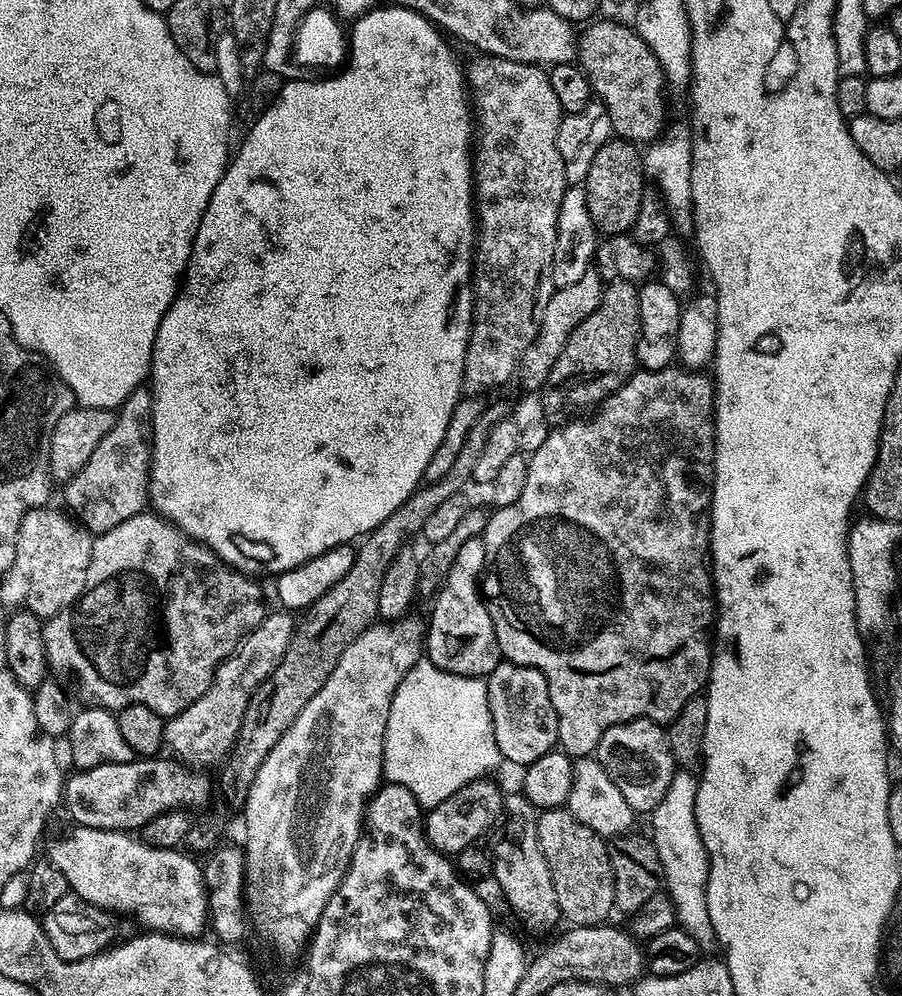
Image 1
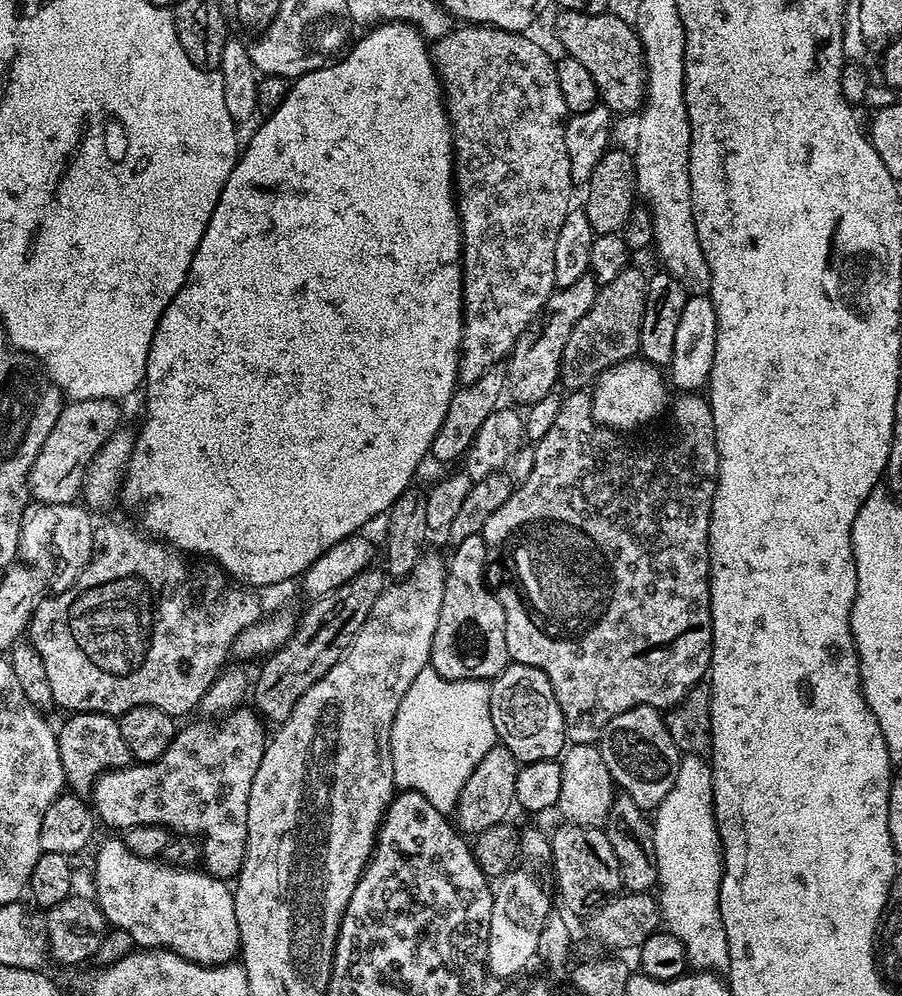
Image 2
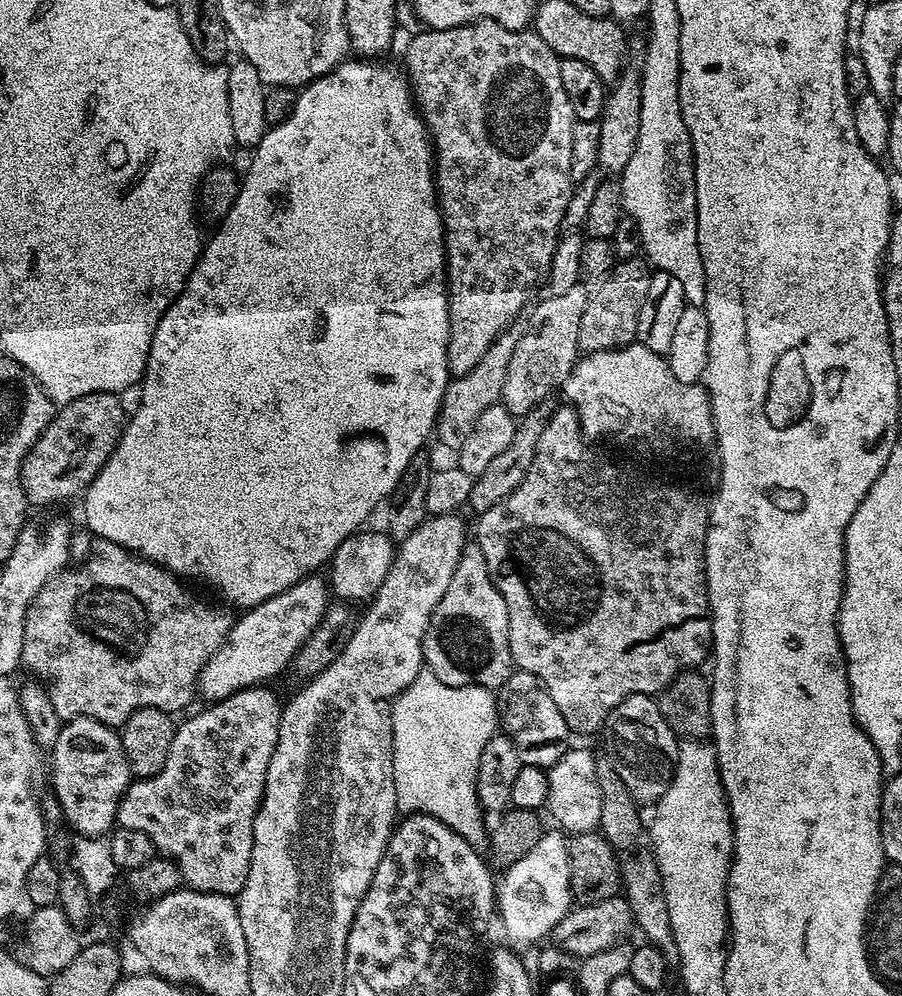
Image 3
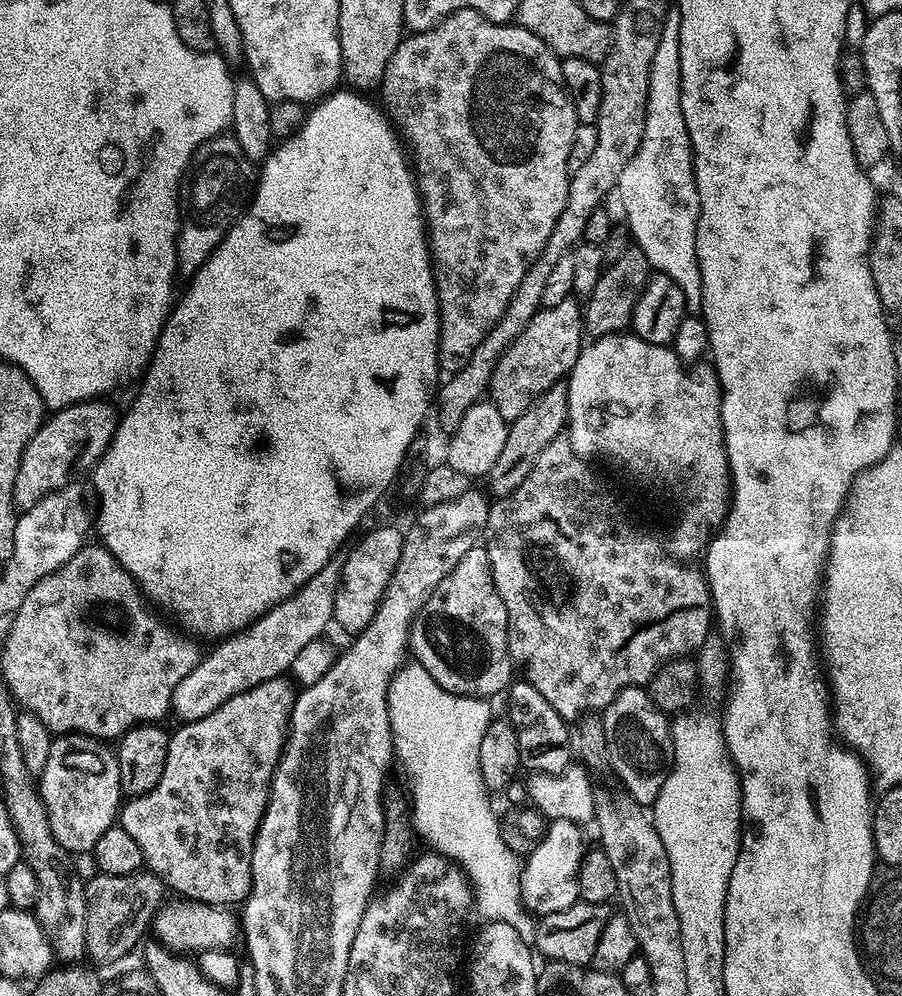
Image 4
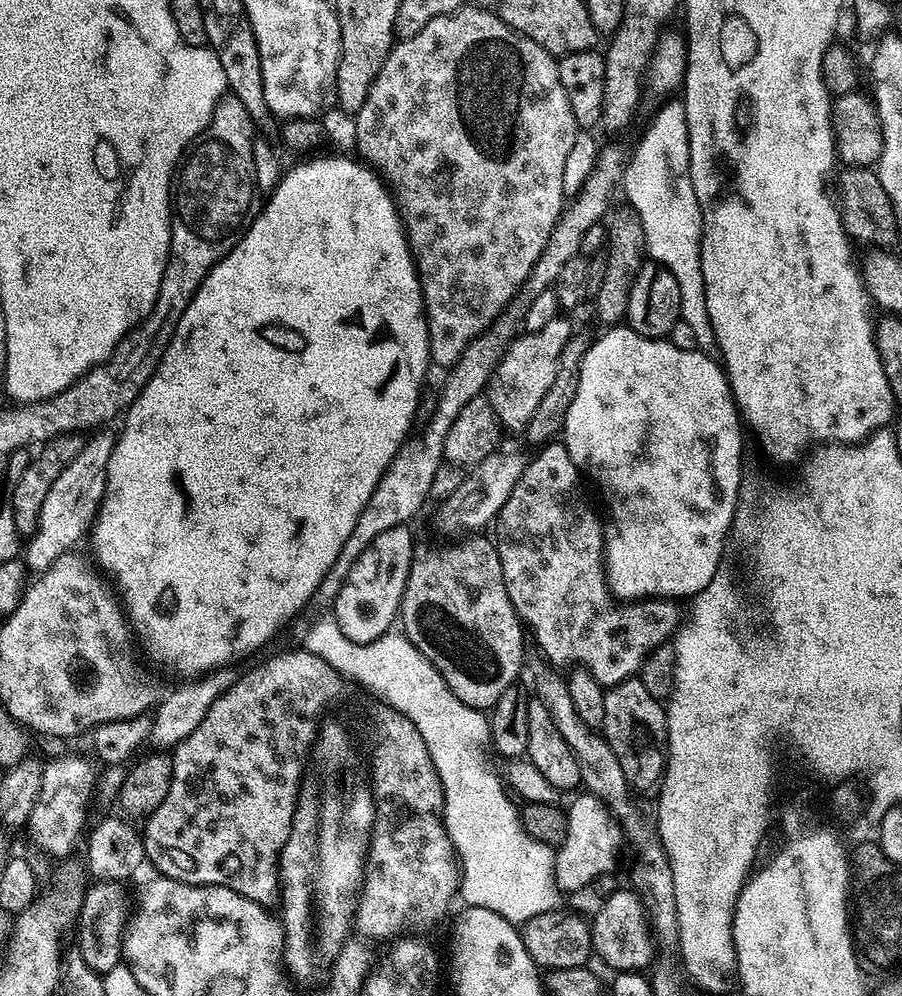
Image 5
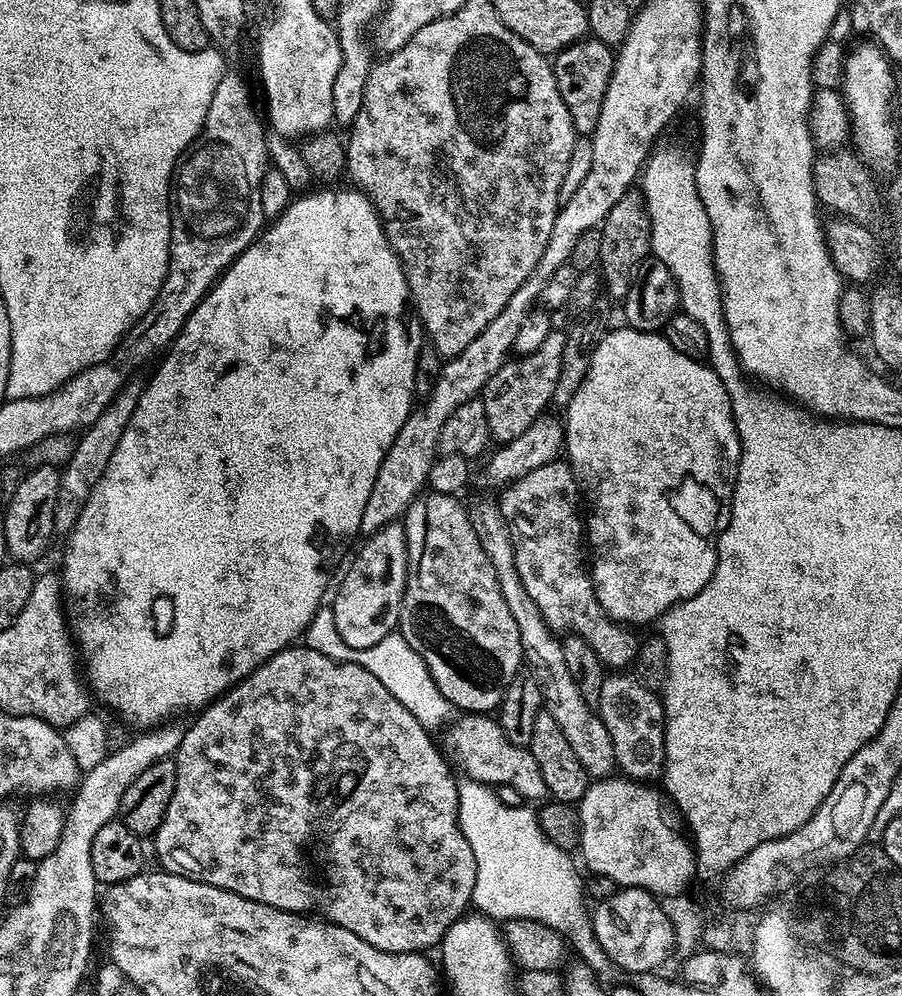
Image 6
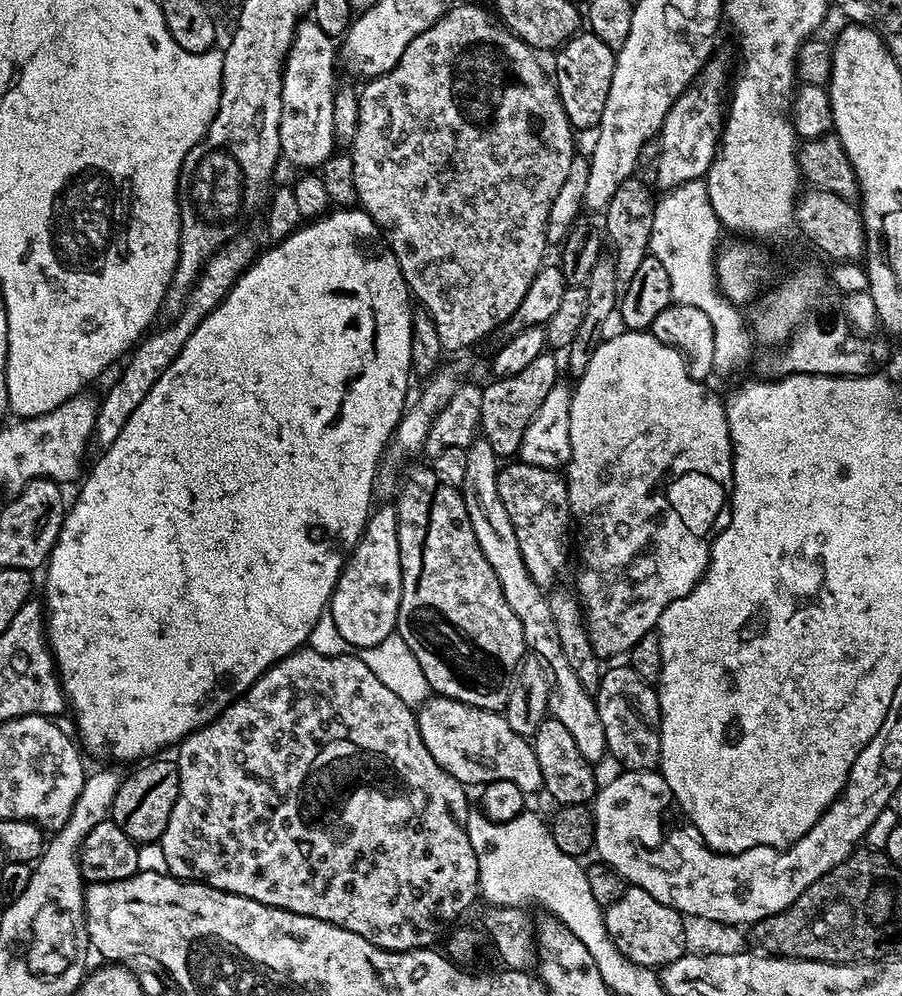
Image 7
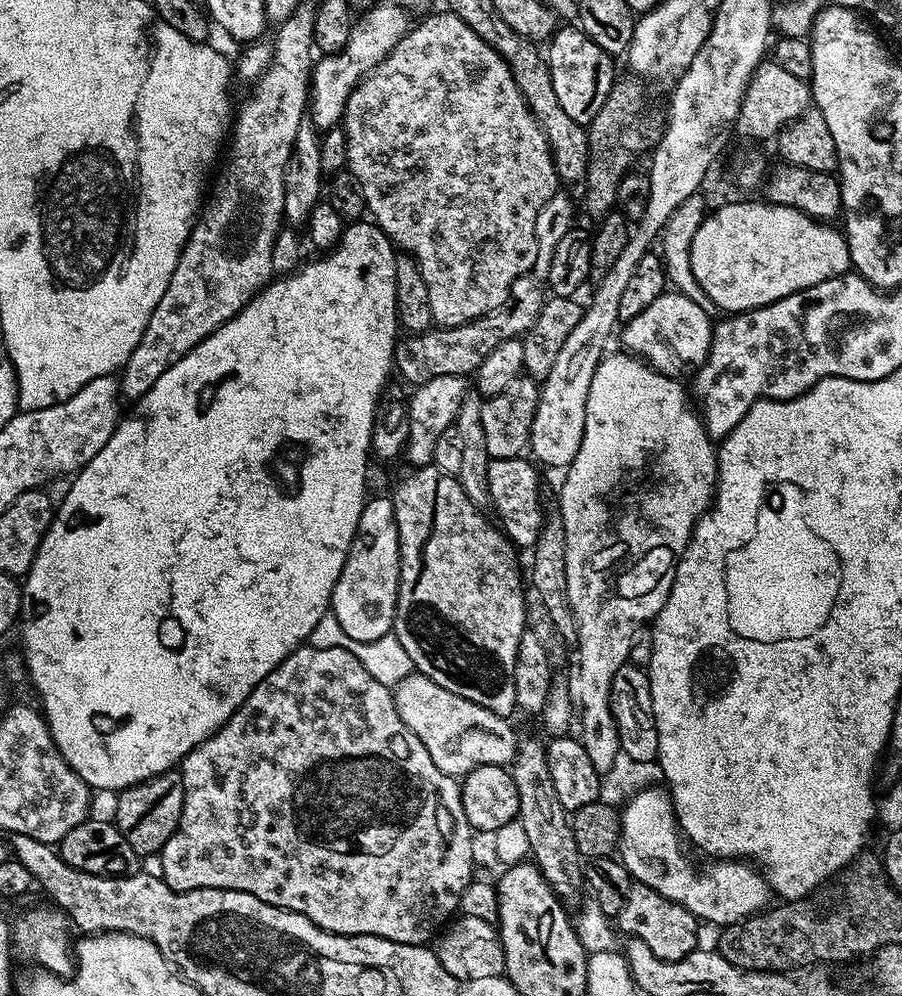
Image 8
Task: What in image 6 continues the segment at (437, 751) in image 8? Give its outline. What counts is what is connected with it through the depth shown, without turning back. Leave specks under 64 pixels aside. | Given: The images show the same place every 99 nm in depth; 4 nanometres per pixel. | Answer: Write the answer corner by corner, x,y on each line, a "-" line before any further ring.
466,714
461,719
462,724
452,734
452,748
456,751
457,760
464,767
463,775
467,779
489,786
509,784
528,802
540,802
548,796
542,770
538,770
538,762
534,762
534,754
527,748
519,748
510,743
491,715

